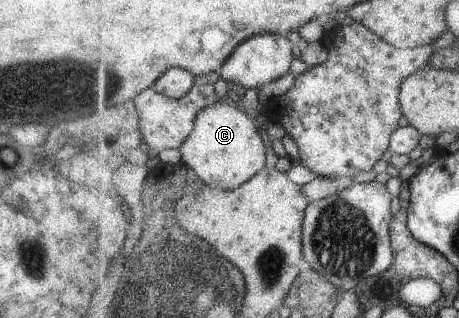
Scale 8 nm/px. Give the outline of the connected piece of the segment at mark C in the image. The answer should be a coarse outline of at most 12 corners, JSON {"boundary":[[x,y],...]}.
{"boundary":[[221,100],[203,108],[179,149],[213,189],[265,168],[256,114]]}

